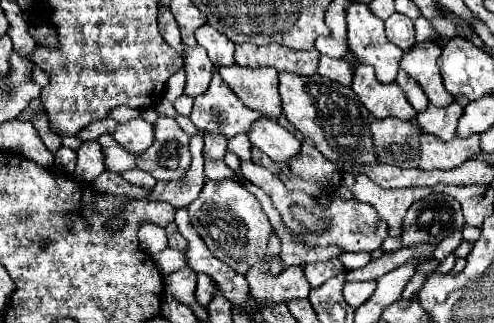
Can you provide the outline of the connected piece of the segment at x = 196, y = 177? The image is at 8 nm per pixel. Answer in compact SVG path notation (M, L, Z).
M197 131L197 135L191 139L191 155L193 155L193 165L185 173L183 181L171 181L171 183L157 183L153 191L147 195L149 201L165 201L173 205L175 209L187 207L195 197L199 197L205 175L203 175L203 133Z

